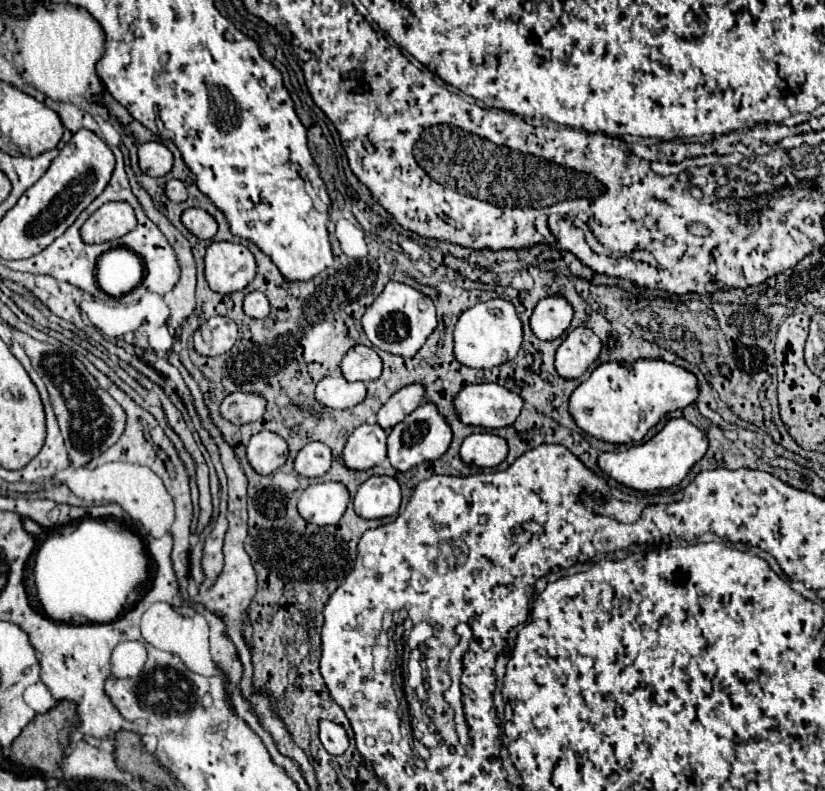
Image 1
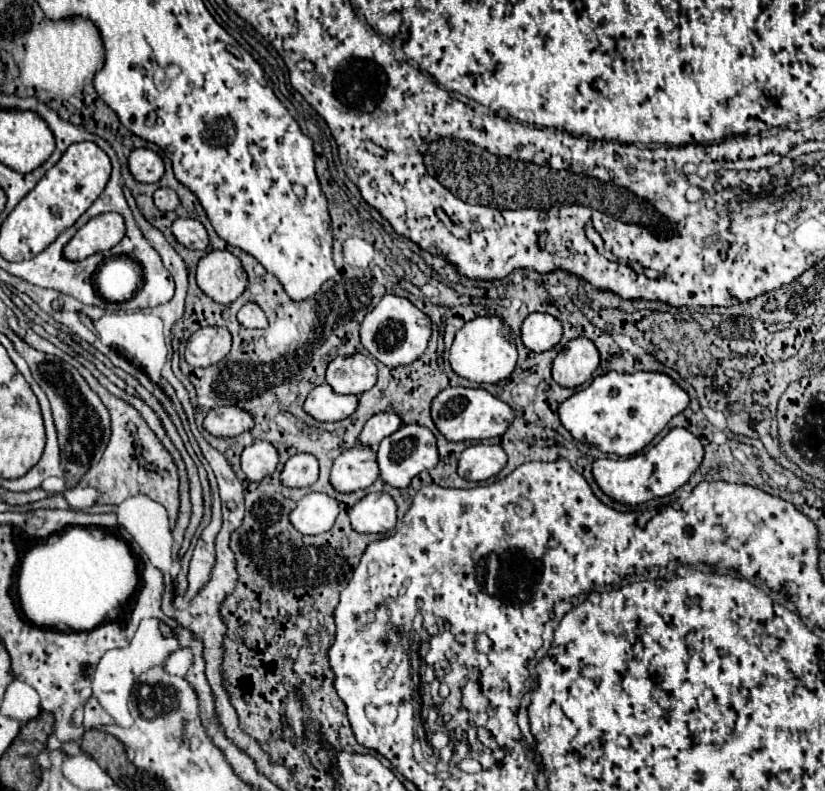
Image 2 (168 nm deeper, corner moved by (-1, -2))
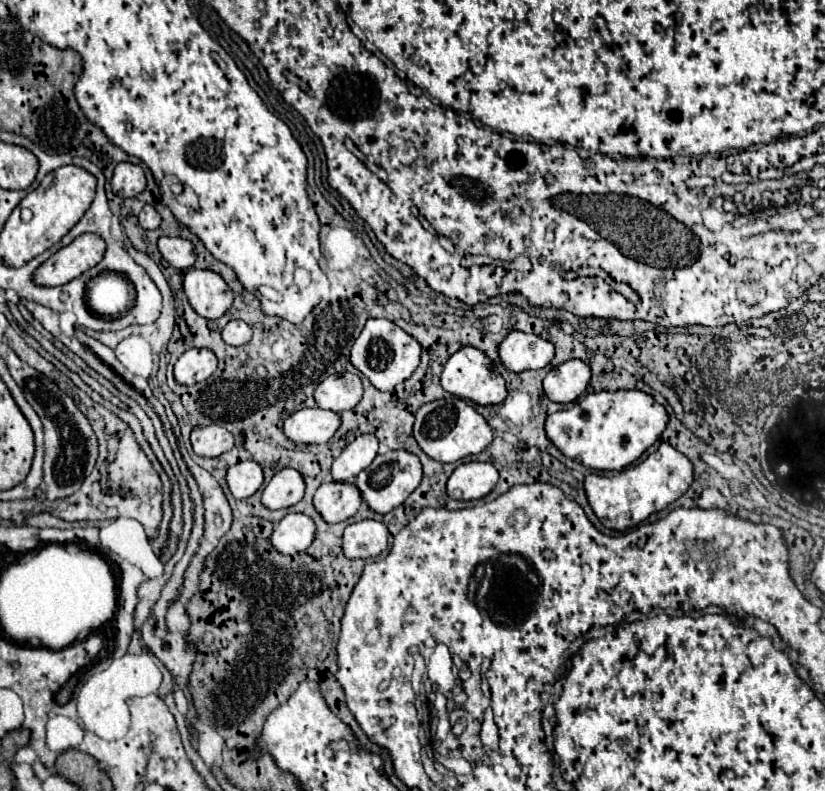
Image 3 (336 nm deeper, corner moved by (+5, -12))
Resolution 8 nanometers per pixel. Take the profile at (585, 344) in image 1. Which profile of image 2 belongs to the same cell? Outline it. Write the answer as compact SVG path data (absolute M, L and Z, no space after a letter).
M576 338L556 356L552 378L562 388L576 388L592 378L592 372L598 368L598 364L600 354L594 342L588 338Z

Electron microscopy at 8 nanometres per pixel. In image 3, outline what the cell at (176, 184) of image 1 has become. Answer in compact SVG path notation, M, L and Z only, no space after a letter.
M146 204L142 208L142 212L138 214L138 220L140 220L142 228L146 228L146 230L156 230L162 224L162 218L160 218L158 210L154 206L150 206L150 204Z

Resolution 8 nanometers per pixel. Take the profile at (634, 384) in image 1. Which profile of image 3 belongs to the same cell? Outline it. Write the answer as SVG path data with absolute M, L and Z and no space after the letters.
M602 390L546 418L550 442L568 458L594 470L622 470L650 448L668 424L668 412L642 390Z

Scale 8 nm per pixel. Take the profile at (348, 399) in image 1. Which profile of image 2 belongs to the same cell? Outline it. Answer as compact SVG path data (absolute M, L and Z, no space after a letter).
M322 384L308 394L304 402L304 412L318 422L338 422L348 418L356 410L356 406L356 396L336 394L328 384Z

